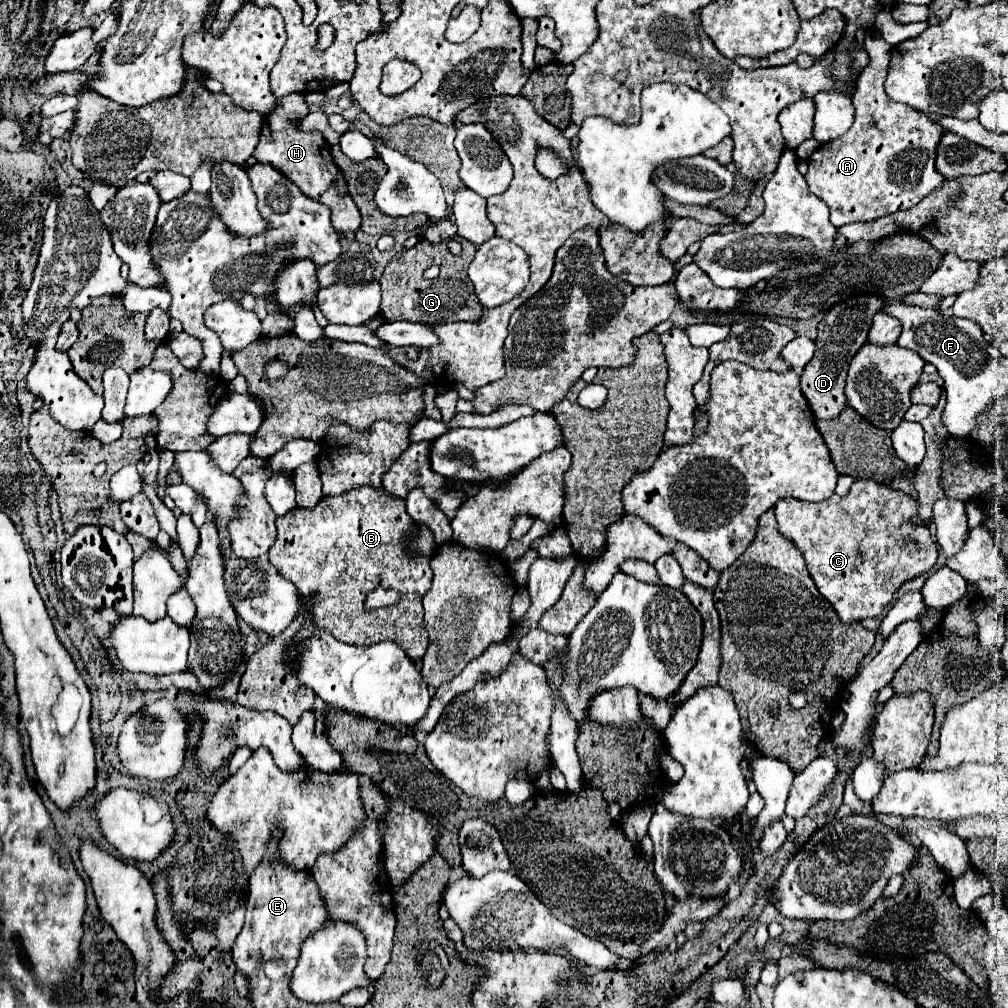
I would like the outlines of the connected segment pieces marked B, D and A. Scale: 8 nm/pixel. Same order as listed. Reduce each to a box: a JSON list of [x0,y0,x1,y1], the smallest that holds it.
[[269,485,431,661],[801,295,885,421],[805,31,945,227]]

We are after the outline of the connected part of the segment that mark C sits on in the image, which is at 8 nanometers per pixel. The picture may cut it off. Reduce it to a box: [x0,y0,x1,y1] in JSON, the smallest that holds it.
[775,481,937,623]

